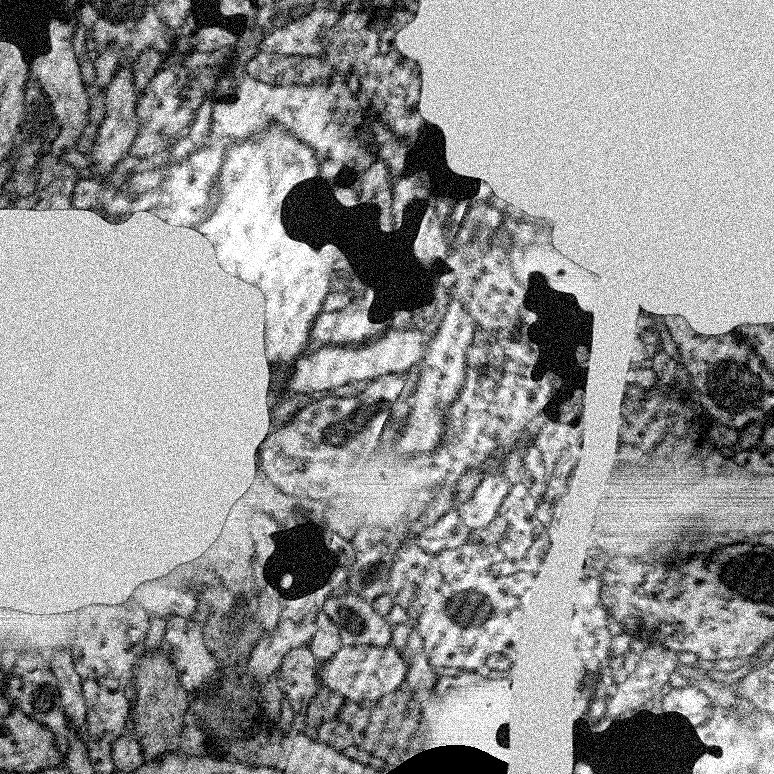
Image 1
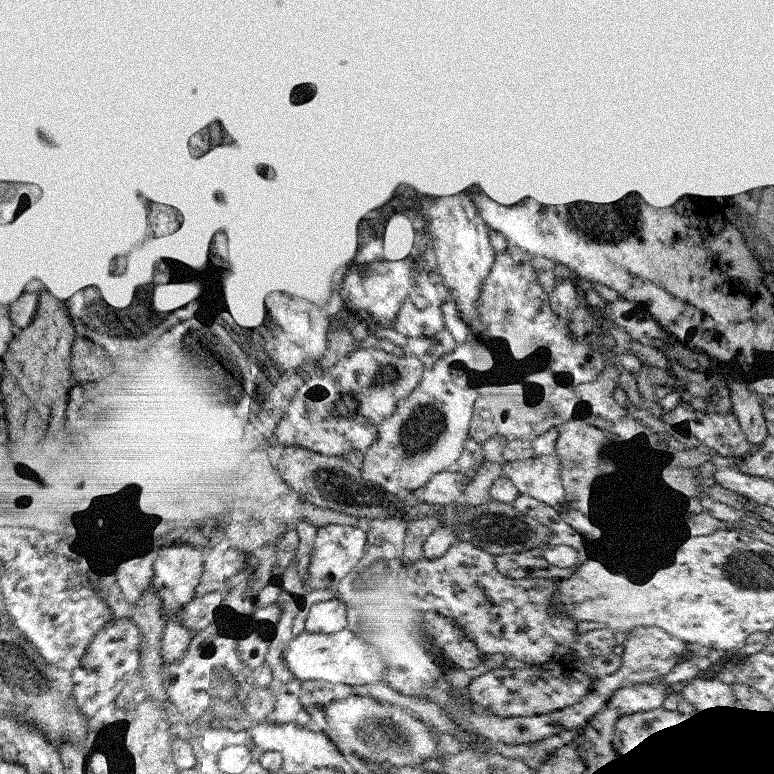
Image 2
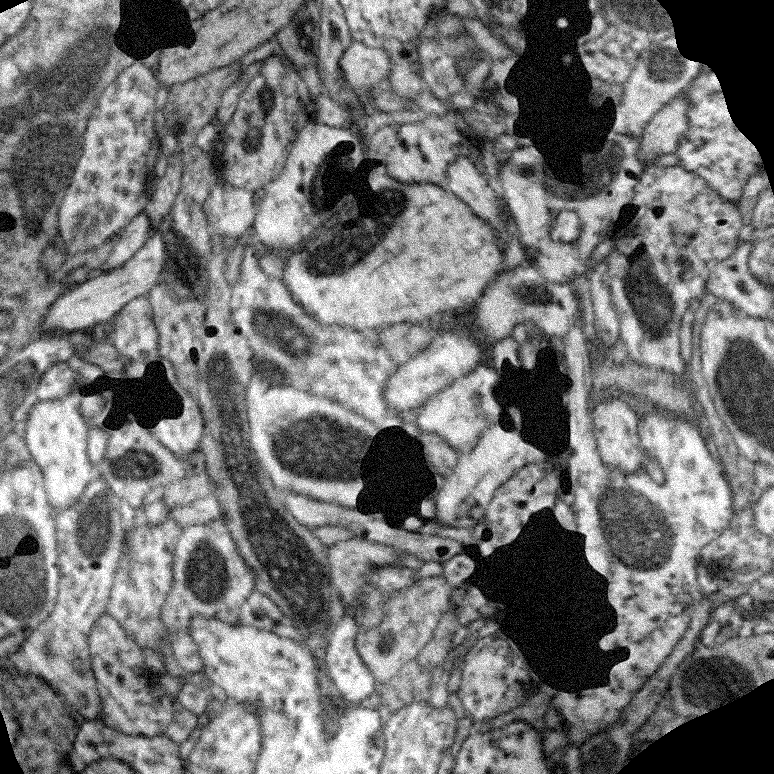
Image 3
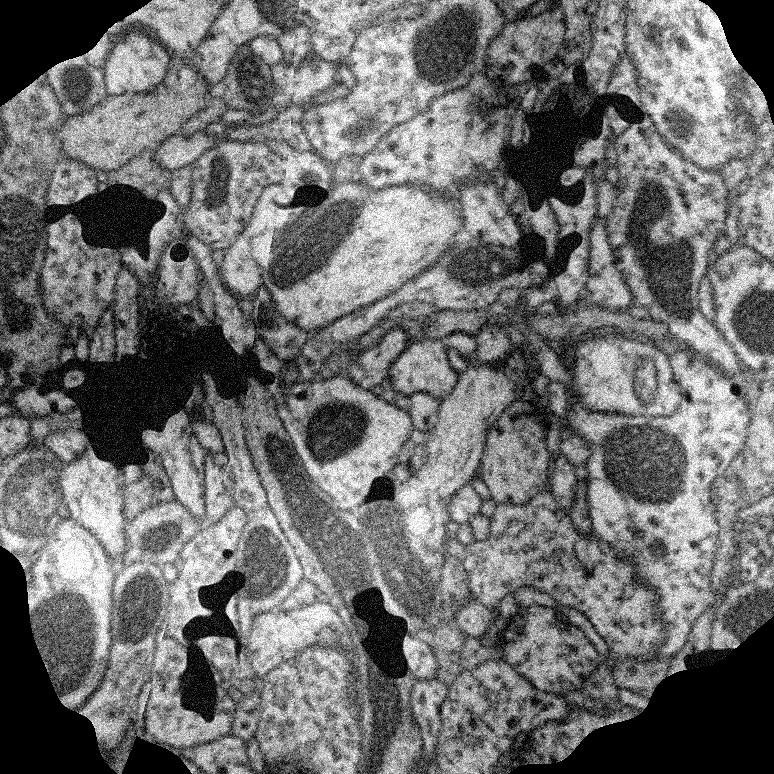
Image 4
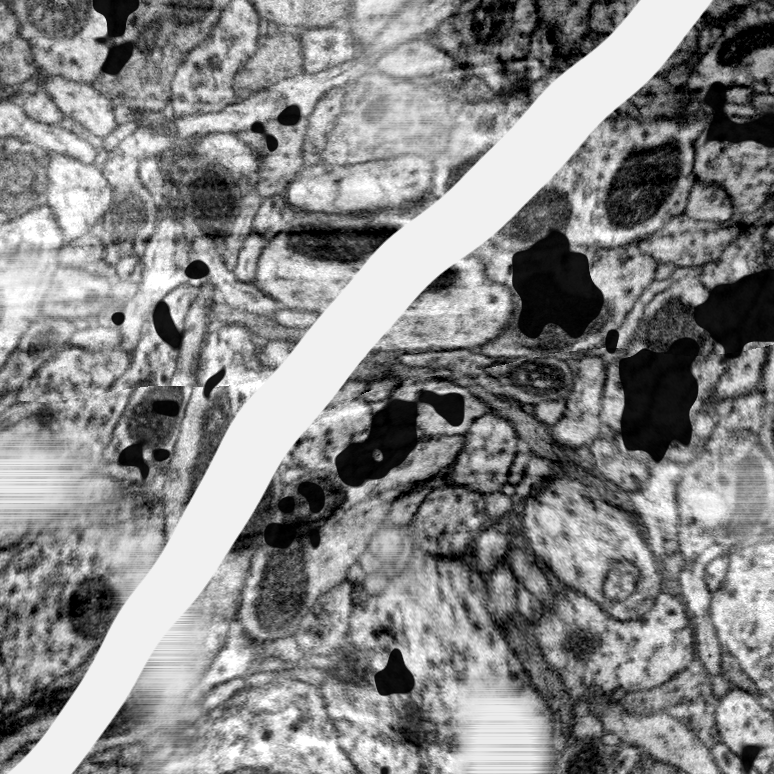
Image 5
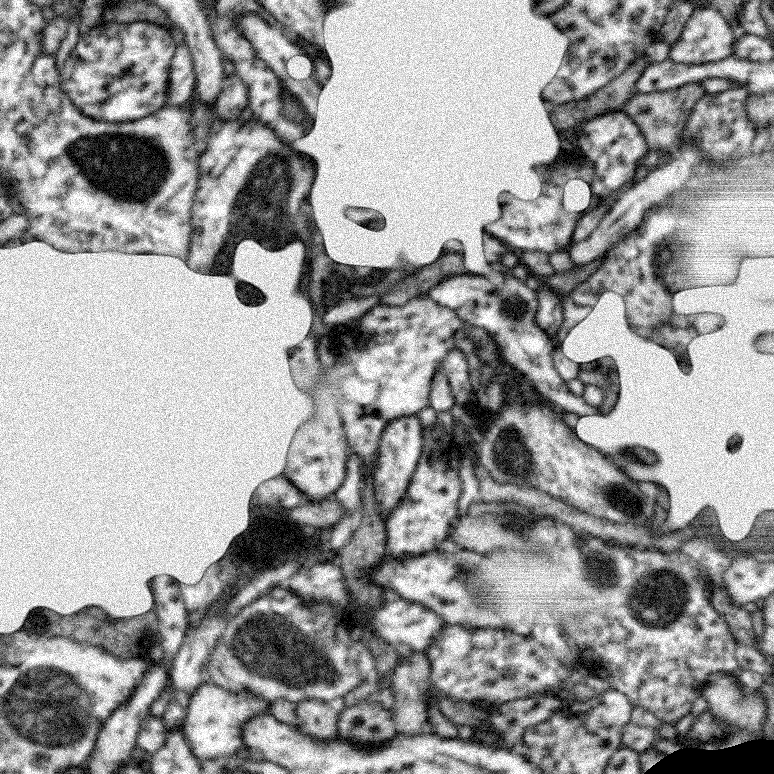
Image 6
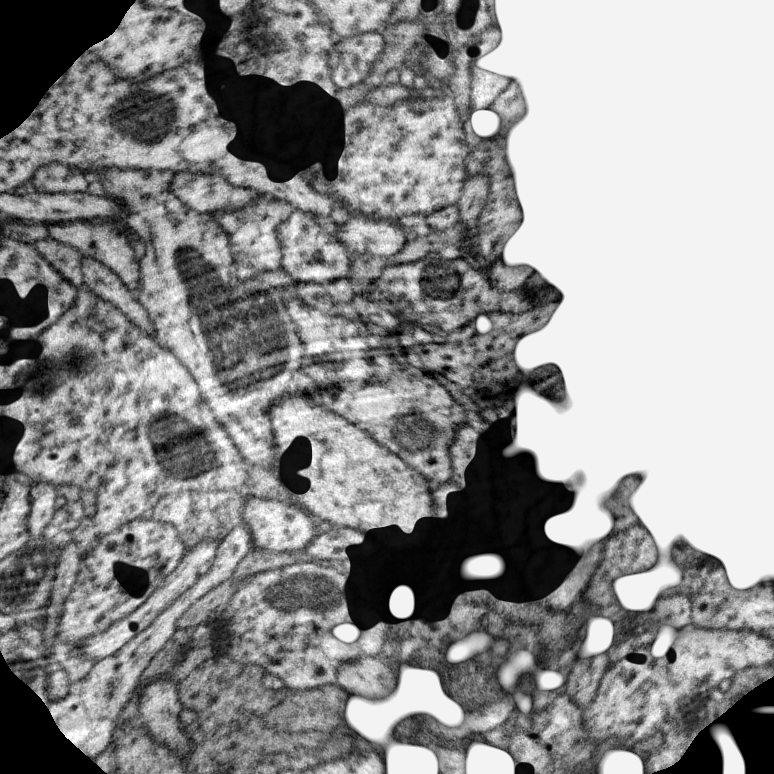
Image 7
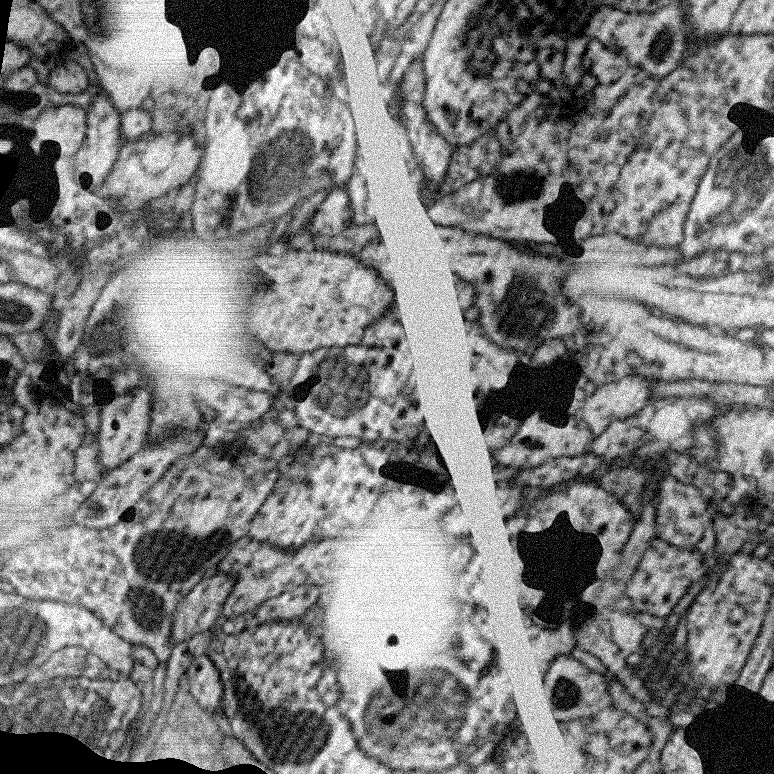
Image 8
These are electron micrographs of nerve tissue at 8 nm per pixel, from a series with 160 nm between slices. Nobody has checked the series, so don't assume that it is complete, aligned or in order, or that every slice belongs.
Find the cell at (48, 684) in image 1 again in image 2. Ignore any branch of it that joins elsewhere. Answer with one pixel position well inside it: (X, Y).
(7, 742)

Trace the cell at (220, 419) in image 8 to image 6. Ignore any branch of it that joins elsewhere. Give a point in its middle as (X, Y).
(425, 519)

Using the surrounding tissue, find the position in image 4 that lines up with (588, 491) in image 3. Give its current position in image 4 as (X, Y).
(586, 420)

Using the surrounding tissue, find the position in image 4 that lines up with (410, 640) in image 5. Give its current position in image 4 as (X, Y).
(524, 557)

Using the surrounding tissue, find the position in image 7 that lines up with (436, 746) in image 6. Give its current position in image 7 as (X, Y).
(613, 667)

